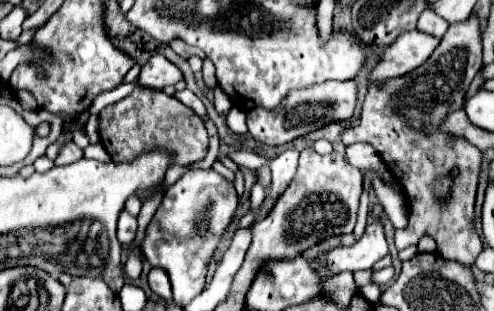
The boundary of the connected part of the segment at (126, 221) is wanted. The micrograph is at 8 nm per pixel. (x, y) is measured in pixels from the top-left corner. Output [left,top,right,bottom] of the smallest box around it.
[117,209,137,241]

